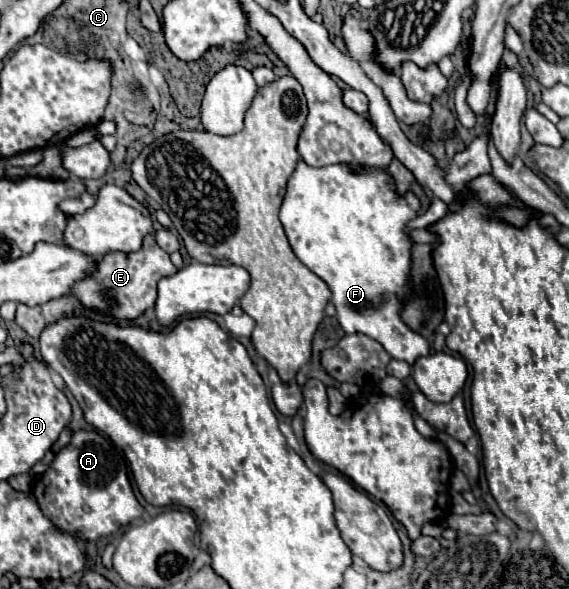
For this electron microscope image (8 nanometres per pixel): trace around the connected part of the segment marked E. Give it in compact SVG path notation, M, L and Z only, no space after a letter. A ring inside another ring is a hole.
M153 235L145 237L143 247L135 253L111 251L103 255L97 263L99 263L97 273L91 275L87 281L77 283L73 287L73 293L85 307L99 311L103 315L111 315L113 319L135 319L141 313L145 313L157 299L159 279L169 277L177 271L169 255L161 247L157 247Z

